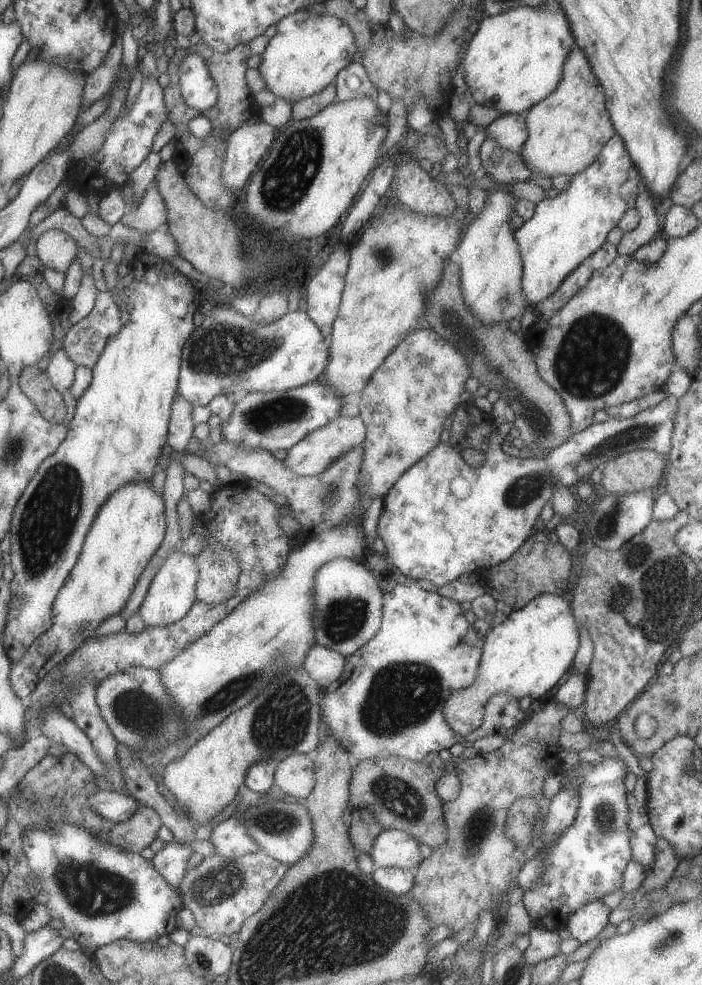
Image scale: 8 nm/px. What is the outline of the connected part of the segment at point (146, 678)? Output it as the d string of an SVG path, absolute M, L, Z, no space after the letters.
M130 667L124 672L114 673L98 684L95 693L103 719L118 743L138 751L147 749L159 753L167 745L187 738L187 724L175 707L158 669Z

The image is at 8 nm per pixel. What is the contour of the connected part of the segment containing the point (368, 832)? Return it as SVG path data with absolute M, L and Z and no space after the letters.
M366 808L350 811L348 821L351 843L364 853L370 854L375 838L383 831L382 825Z

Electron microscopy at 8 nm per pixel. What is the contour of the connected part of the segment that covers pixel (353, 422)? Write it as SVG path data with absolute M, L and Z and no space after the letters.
M338 416L334 420L328 421L324 426L309 432L302 440L289 448L288 456L283 461L286 467L300 476L320 475L333 461L360 445L366 435L366 425L360 416Z

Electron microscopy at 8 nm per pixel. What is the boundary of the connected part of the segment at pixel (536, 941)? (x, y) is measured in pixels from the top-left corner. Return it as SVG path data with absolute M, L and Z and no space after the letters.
M533 926L528 936L530 936L531 943L523 952L523 957L529 965L534 965L542 959L549 959L562 953L558 931Z

